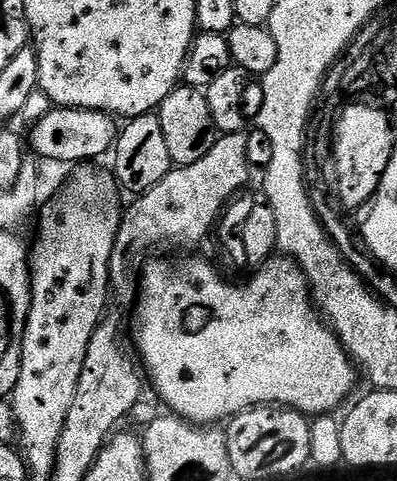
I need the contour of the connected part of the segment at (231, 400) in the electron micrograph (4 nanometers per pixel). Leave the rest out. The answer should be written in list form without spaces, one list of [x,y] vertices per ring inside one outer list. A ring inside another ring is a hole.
[[[272,257],[252,275],[255,276],[248,283],[226,283],[219,276],[218,269],[203,259],[187,259],[184,263],[175,264],[159,259],[144,269],[143,292],[139,295],[139,308],[135,311],[136,335],[133,347],[141,360],[142,370],[150,386],[151,383],[155,386],[156,393],[163,398],[163,403],[167,406],[164,408],[170,414],[196,425],[219,425],[224,421],[230,421],[243,411],[248,411],[251,407],[274,405],[292,407],[293,410],[302,411],[308,417],[314,417],[334,412],[336,410],[334,407],[341,406],[346,401],[347,394],[354,389],[357,368],[347,350],[343,348],[342,339],[328,326],[324,316],[317,310],[317,304],[311,293],[311,284],[308,283],[307,275],[299,268],[299,264],[290,257]]]

